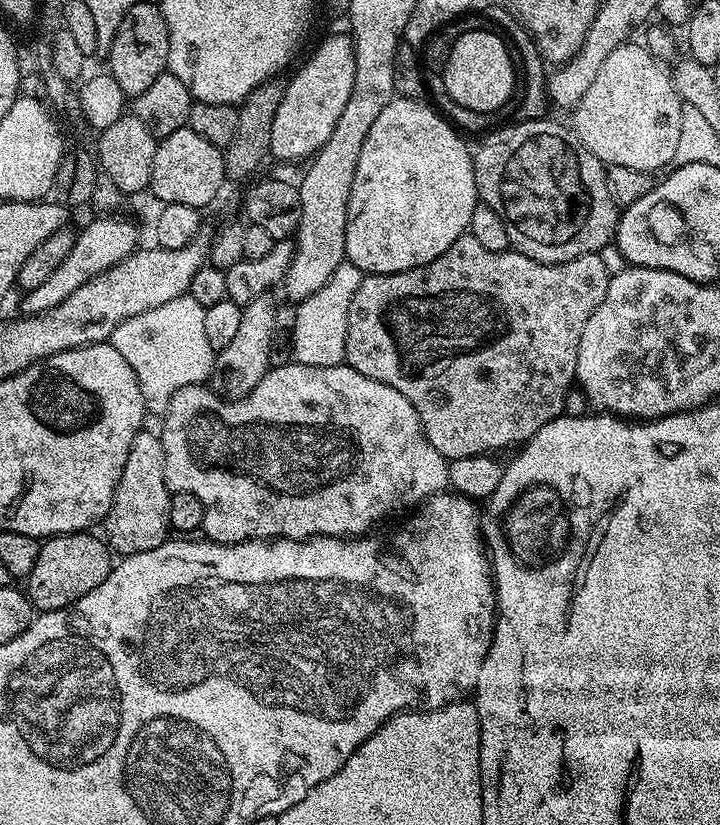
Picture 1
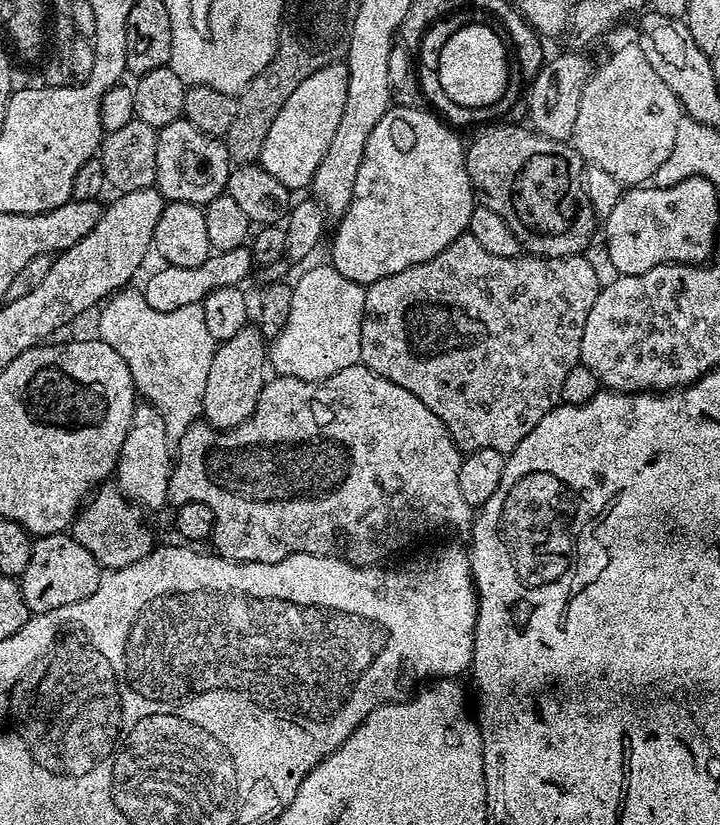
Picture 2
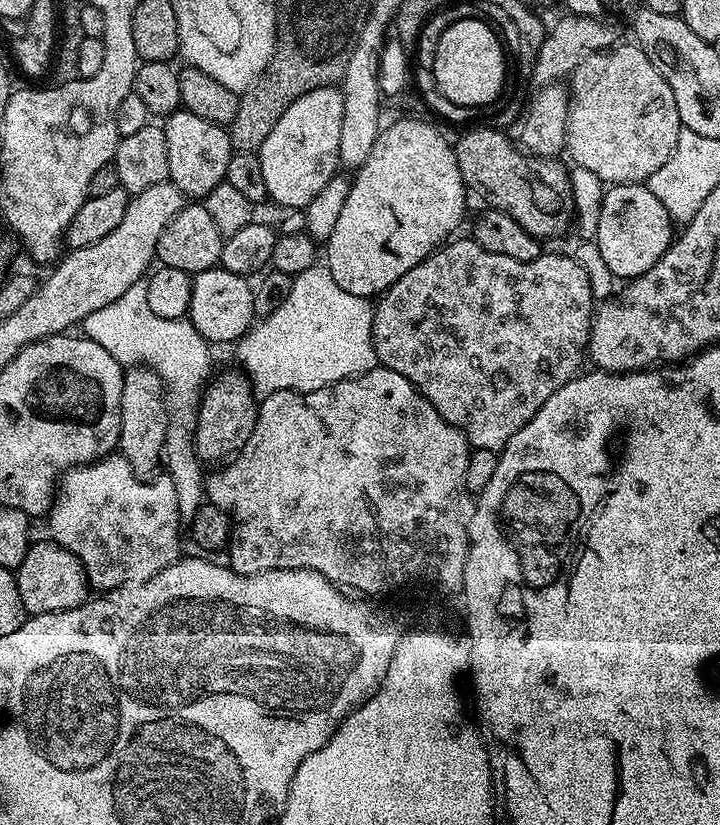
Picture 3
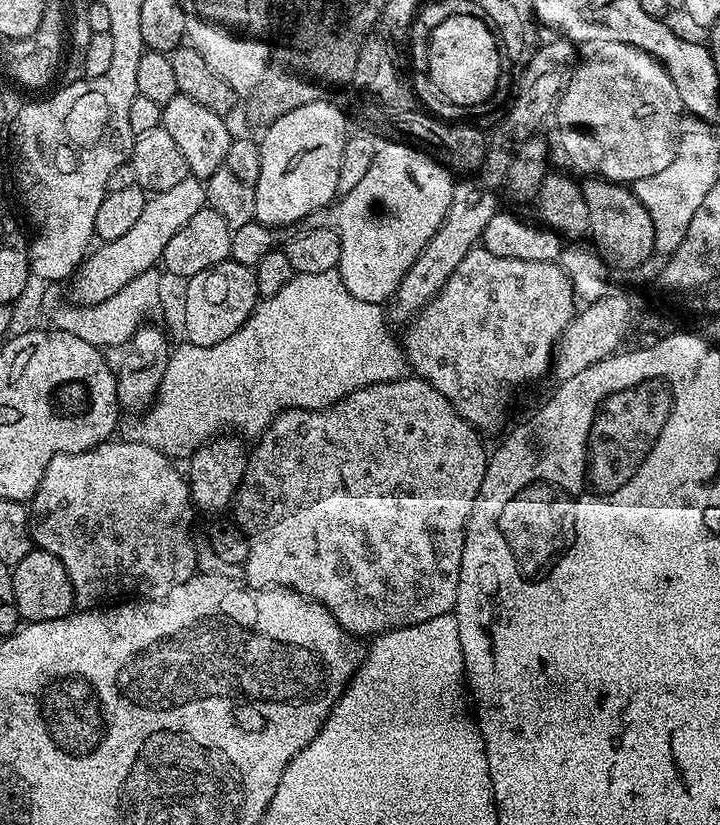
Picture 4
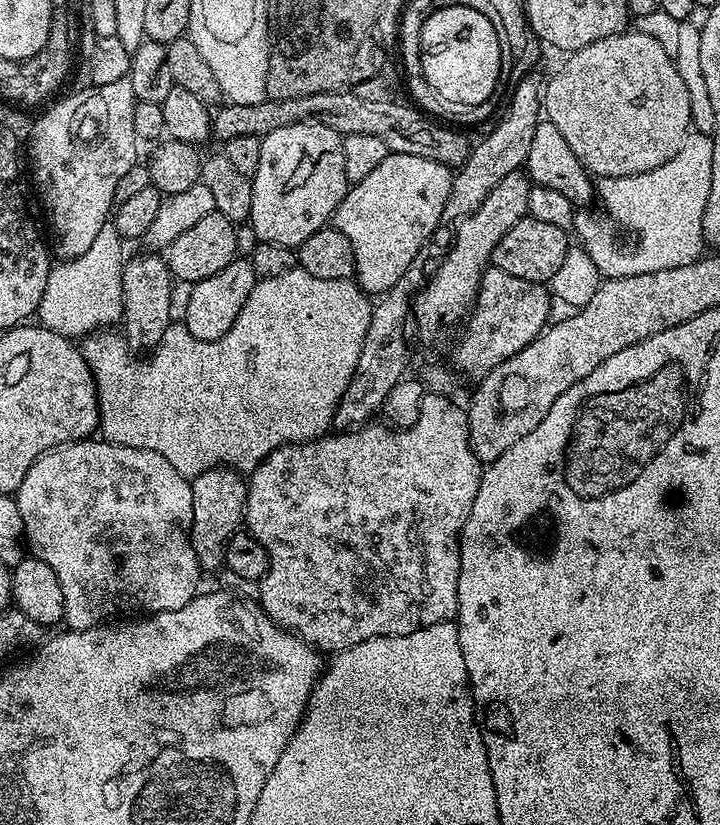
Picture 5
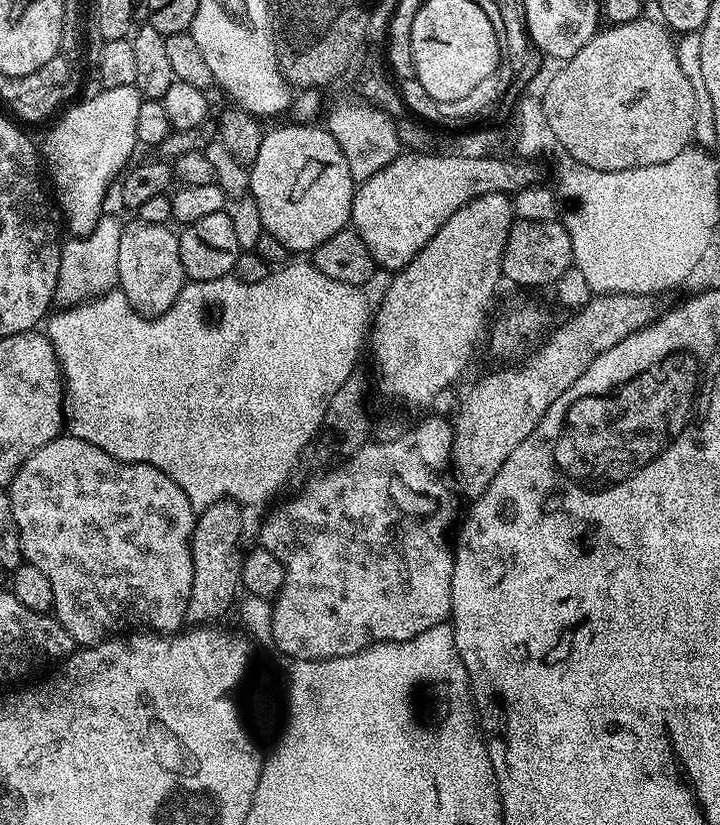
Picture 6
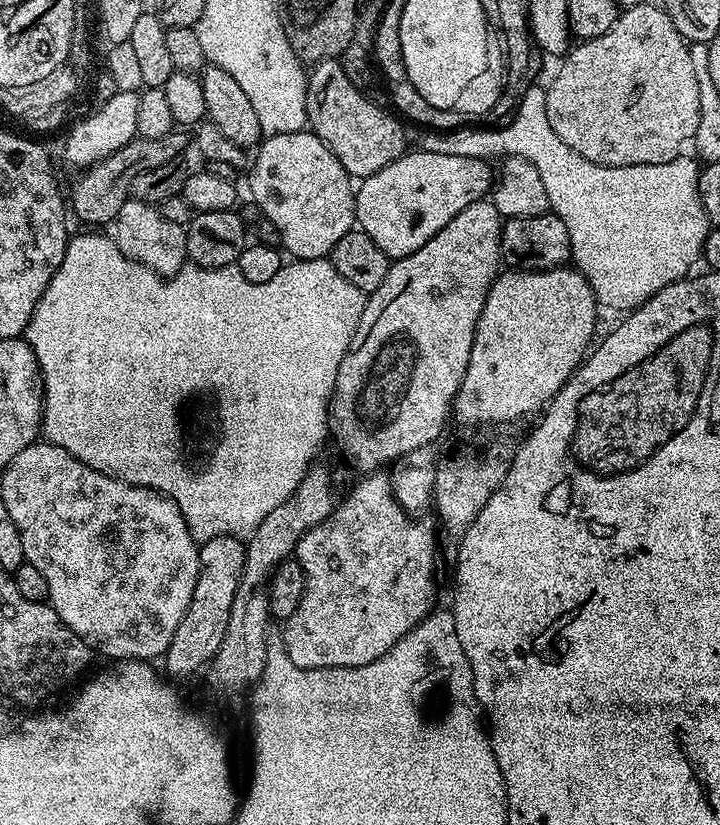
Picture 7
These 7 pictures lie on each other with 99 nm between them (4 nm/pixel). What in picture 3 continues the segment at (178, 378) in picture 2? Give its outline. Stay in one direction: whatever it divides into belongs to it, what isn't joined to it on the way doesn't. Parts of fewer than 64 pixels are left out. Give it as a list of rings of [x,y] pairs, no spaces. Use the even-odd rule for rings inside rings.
[[[143,281],[135,283],[129,291],[122,294],[121,298],[116,298],[108,306],[88,315],[82,325],[82,332],[88,339],[102,346],[122,366],[150,368],[156,372],[163,383],[165,387],[164,401],[167,408],[167,428],[162,449],[159,450],[159,465],[165,475],[174,483],[179,520],[182,524],[187,524],[193,520],[194,514],[197,513],[206,498],[203,485],[204,473],[202,474],[200,468],[202,464],[196,453],[196,426],[200,397],[209,379],[210,351],[212,350],[208,341],[198,334],[190,320],[186,318],[182,320],[158,318],[156,314],[151,313],[145,294],[145,283]]]

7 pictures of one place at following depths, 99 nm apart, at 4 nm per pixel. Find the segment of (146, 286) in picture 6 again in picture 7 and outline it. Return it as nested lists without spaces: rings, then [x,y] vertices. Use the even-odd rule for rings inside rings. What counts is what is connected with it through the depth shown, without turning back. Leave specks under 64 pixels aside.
[[[128,199],[122,210],[118,210],[110,232],[118,250],[122,250],[129,260],[137,260],[139,264],[145,264],[159,276],[165,278],[172,276],[178,269],[184,267],[188,260],[185,225],[162,218],[157,205]]]

